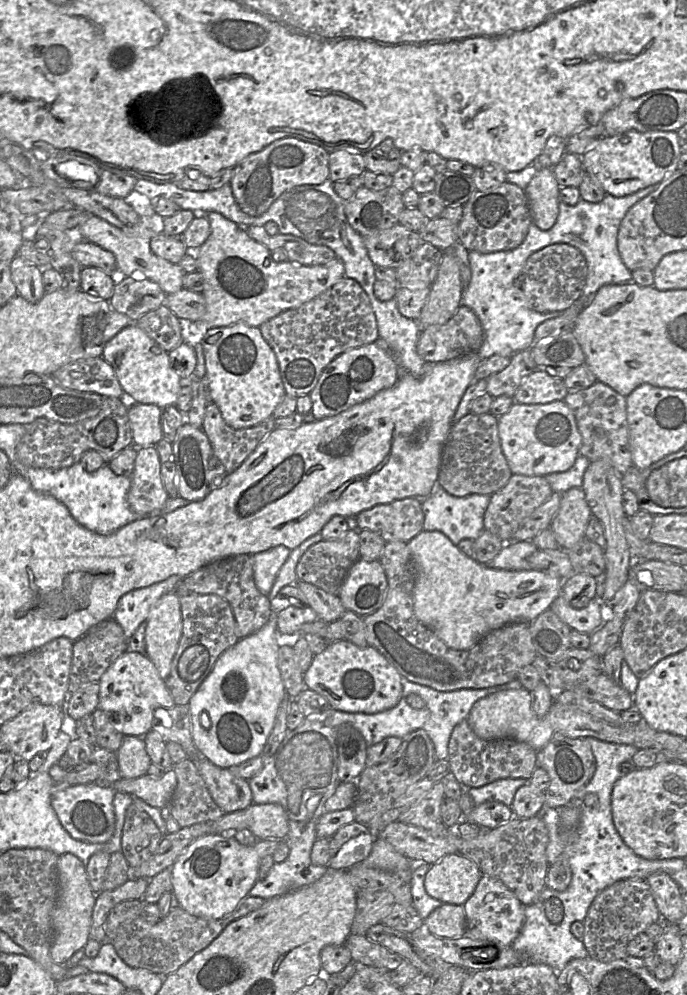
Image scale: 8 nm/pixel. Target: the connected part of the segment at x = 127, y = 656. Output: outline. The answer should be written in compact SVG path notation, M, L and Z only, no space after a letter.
M125 651L104 672L98 683L98 708L106 713L113 727L124 736L143 737L152 729L156 709L176 705L165 681L146 654Z

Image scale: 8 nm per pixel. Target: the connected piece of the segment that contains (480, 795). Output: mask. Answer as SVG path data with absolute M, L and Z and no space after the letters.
M505 778L495 780L481 787L464 788L475 805L486 801L498 801L511 806L516 791L529 780L523 778Z

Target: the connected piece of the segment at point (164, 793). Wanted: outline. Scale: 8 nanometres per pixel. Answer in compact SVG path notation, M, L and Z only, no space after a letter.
M173 769L165 771L160 778L146 774L135 779L119 779L110 786L116 792L125 792L136 796L152 807L168 806L177 786L177 777Z

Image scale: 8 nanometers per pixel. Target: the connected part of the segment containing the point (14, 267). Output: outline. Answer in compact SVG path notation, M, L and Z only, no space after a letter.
M16 255L10 266L11 278L17 292L25 300L36 303L45 295L42 269Z

